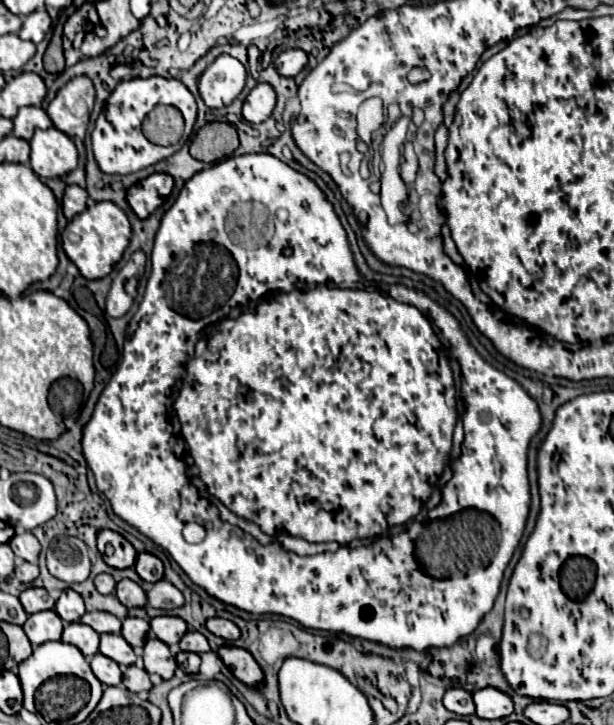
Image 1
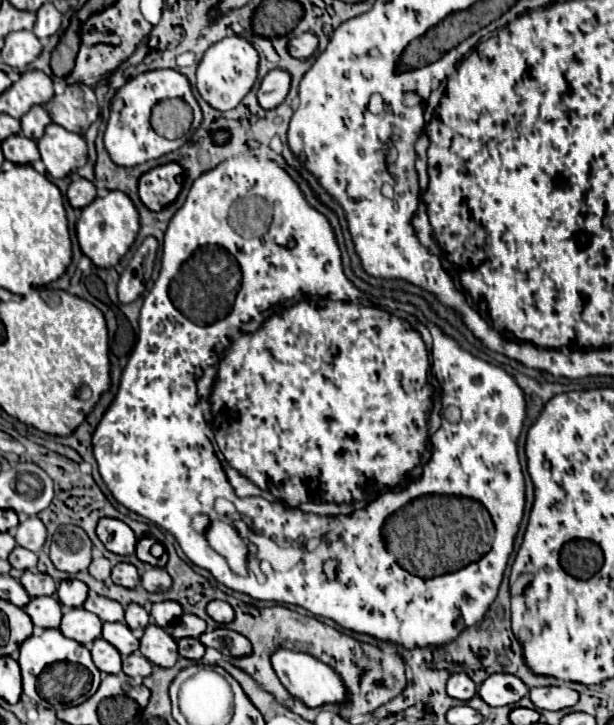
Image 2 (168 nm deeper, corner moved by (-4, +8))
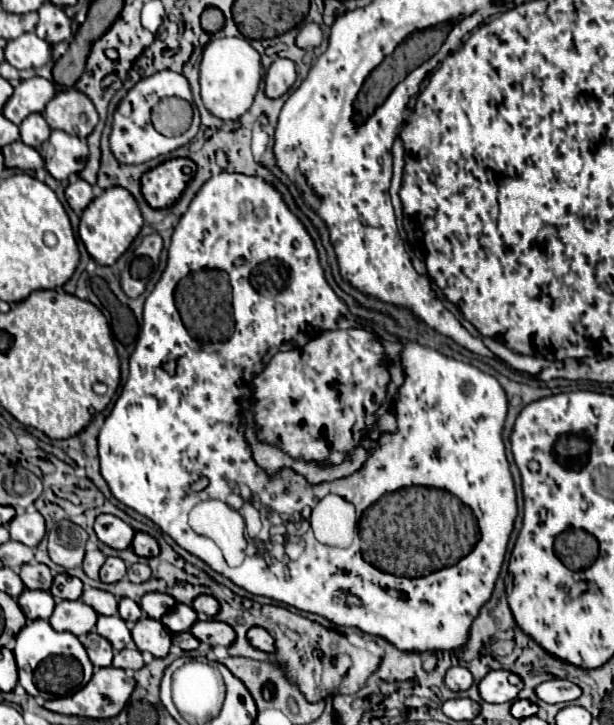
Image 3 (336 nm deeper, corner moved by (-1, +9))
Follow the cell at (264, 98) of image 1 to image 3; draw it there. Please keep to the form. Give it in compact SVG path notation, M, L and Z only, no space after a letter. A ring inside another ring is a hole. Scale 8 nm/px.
M277 58L265 76L265 94L269 98L283 96L297 80L295 64L289 58Z

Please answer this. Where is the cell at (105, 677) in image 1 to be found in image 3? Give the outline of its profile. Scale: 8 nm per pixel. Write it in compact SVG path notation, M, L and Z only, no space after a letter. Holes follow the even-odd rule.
M89 632L83 638L83 646L85 646L87 654L89 654L89 660L95 666L111 666L113 648L111 648L111 644L103 636L99 636L97 632Z

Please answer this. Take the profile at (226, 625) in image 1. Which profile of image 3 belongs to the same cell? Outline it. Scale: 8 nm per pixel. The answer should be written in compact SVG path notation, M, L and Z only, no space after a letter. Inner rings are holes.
M201 594L201 596L197 596L197 598L193 600L191 606L195 608L197 614L207 614L207 616L211 616L211 618L217 614L217 600L213 600L213 596Z

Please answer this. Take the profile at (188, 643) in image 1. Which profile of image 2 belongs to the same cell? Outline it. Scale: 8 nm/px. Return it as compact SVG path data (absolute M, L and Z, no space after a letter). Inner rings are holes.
M184 615L184 617L180 617L180 621L174 625L172 637L174 637L174 639L184 639L184 637L194 637L194 639L198 639L204 631L206 631L206 623L204 623L200 617L196 617L196 615Z

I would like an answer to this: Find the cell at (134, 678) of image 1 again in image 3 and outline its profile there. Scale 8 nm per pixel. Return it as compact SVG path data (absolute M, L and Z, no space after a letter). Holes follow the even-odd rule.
M131 646L115 652L115 656L113 656L113 666L129 670L129 672L135 672L135 670L143 668L143 664L145 662L141 658L141 652L137 648L131 648Z

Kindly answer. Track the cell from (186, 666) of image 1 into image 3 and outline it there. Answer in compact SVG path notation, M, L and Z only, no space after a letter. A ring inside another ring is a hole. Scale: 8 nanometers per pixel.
M179 632L179 634L173 634L173 644L185 652L191 652L199 646L199 640L191 632Z

